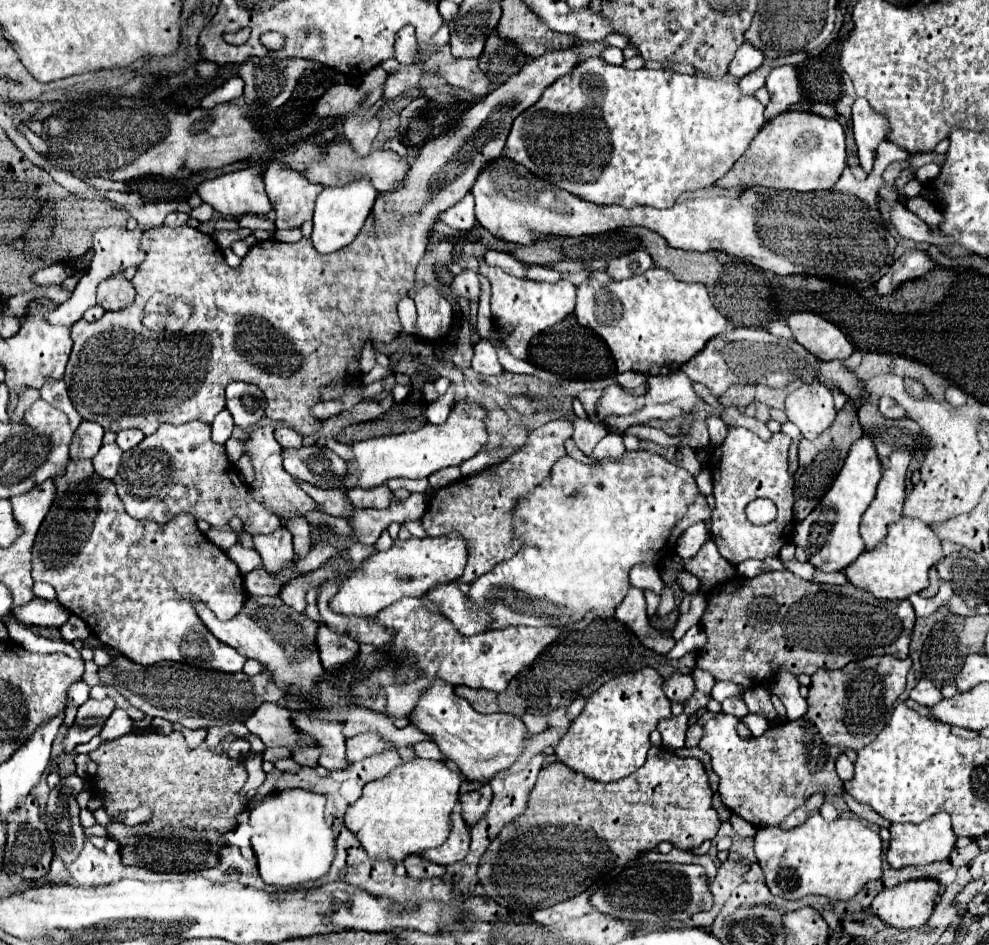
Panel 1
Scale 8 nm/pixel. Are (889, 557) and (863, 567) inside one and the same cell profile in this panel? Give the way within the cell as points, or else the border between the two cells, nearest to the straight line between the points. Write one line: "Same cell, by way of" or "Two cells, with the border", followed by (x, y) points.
Same cell, by way of (875, 562)

